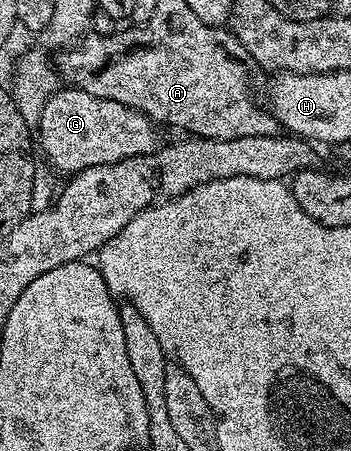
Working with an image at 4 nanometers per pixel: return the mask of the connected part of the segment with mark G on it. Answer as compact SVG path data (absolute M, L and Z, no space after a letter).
M72 86L65 87L54 92L43 106L39 123L39 148L45 151L55 171L64 174L82 172L91 166L114 164L123 158L142 156L158 147L158 129L154 121L142 112L123 106L123 102L108 100L96 91L84 92Z

